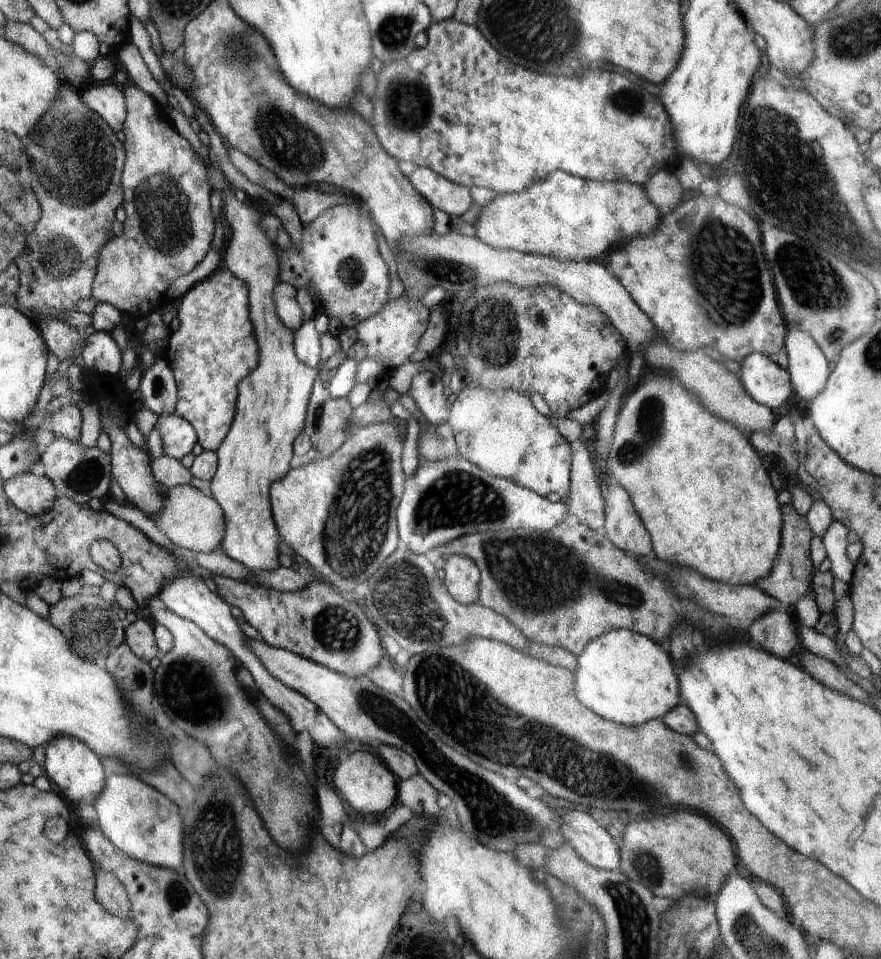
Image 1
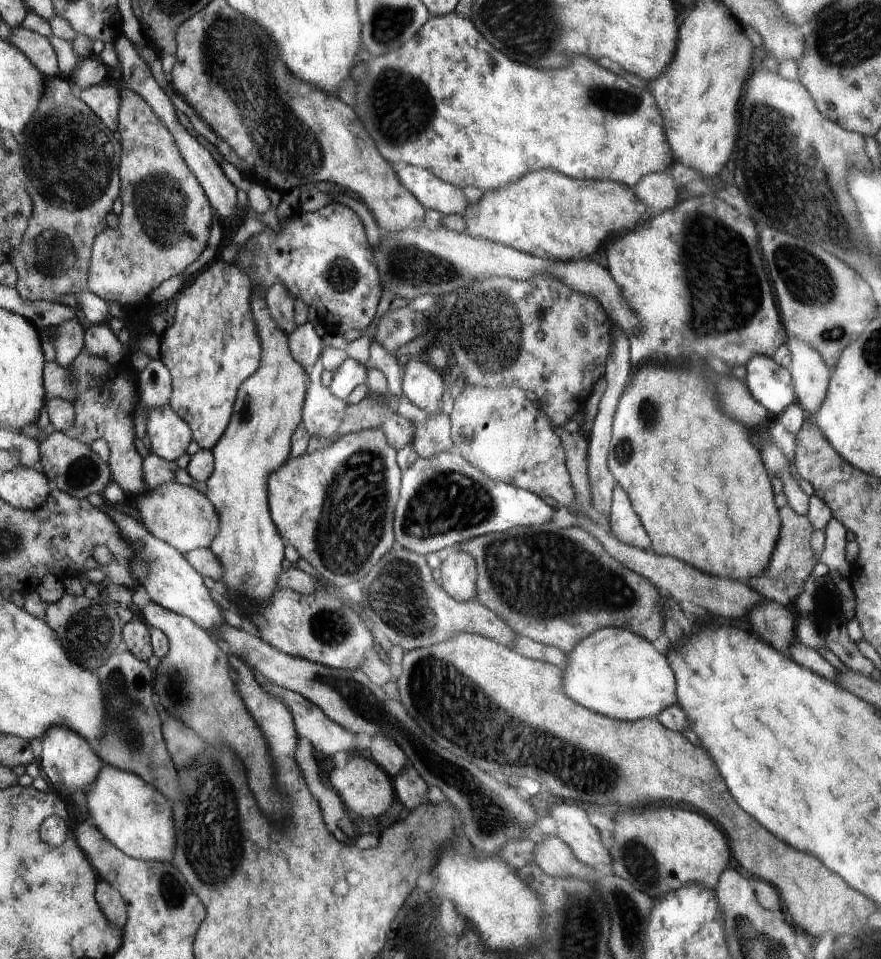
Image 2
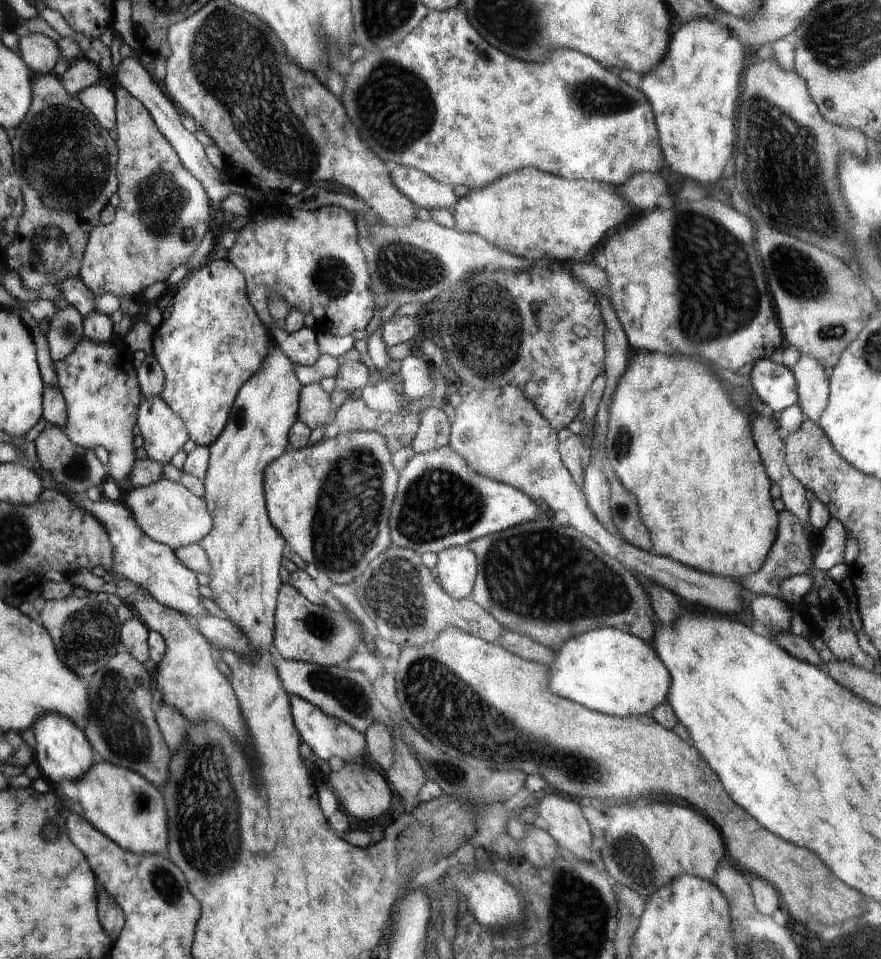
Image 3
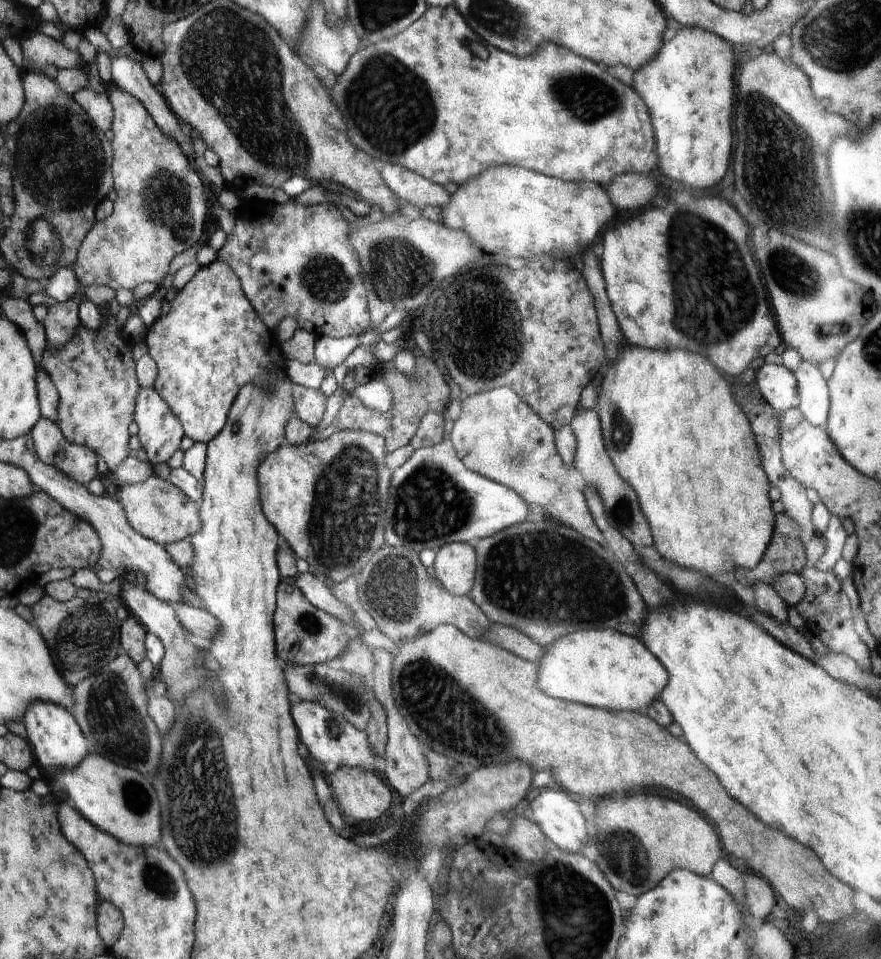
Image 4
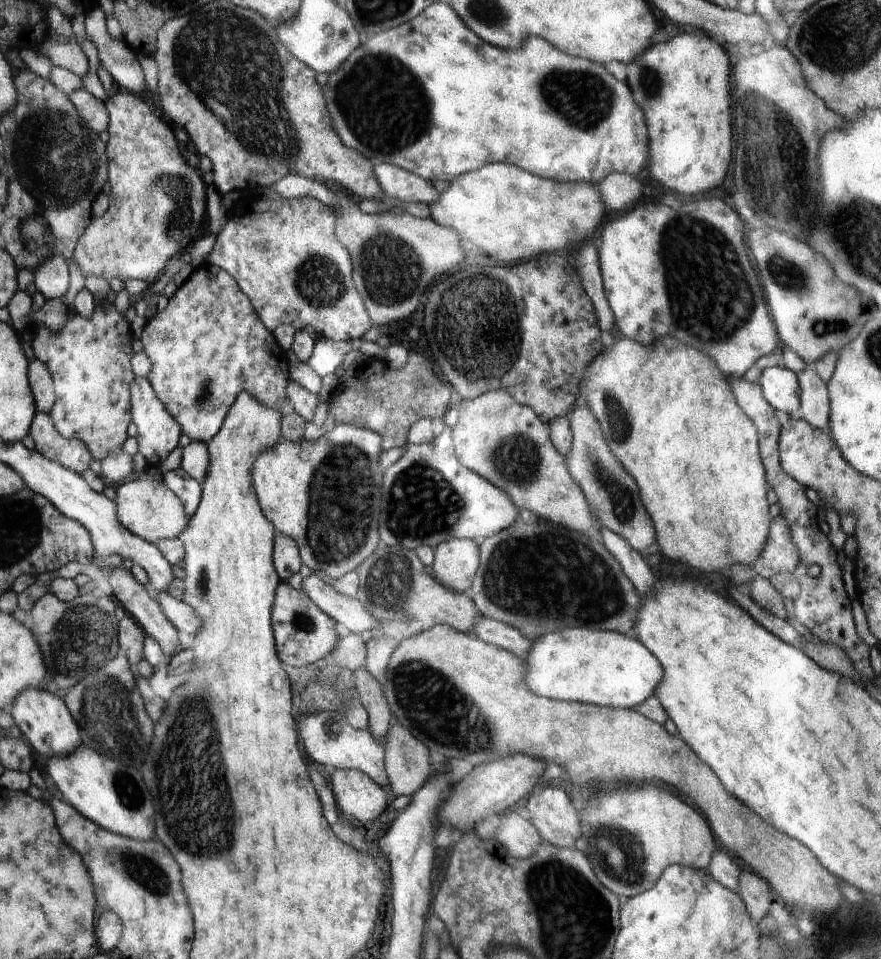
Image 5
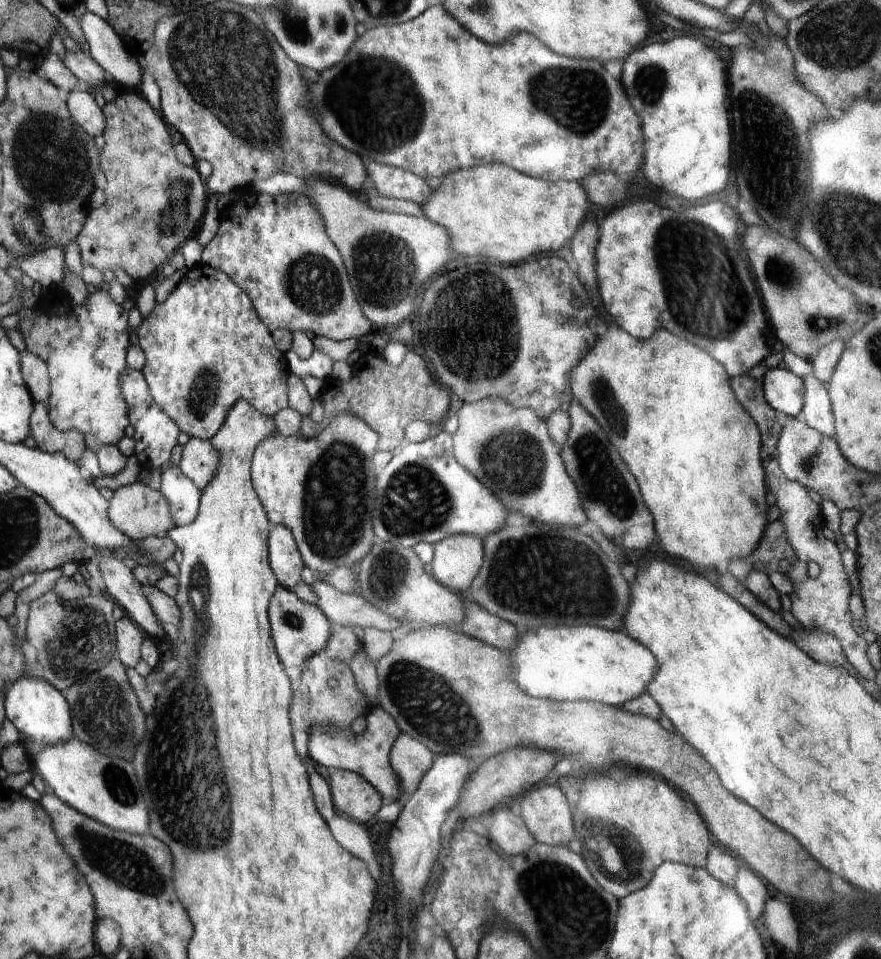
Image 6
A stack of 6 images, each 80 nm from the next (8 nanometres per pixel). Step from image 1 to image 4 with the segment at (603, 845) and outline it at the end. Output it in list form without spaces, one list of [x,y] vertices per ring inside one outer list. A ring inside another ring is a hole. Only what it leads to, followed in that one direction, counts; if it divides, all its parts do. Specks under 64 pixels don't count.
[[[552,784],[532,800],[531,808],[548,840],[565,851],[582,854],[588,840],[587,824],[573,796]]]

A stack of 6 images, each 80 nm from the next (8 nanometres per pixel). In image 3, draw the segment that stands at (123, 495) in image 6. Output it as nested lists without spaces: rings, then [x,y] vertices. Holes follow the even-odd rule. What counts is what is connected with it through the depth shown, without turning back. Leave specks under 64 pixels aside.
[[[164,477],[151,485],[134,487],[134,490],[128,494],[125,505],[133,512],[137,525],[152,540],[167,544],[174,550],[186,545],[198,544],[206,535],[210,534],[210,531],[215,526],[212,514],[209,512],[208,505],[203,497],[196,496],[180,483],[165,479]]]

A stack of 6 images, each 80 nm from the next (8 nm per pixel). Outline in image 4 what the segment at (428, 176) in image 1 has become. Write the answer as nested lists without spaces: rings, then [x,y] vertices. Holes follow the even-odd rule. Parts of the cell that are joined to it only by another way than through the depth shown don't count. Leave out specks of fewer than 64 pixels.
[[[388,163],[386,166],[380,164],[380,172],[386,186],[400,202],[407,200],[417,206],[419,210],[427,206],[440,206],[442,209],[450,200],[448,191],[442,185],[436,184],[403,166],[394,163]]]

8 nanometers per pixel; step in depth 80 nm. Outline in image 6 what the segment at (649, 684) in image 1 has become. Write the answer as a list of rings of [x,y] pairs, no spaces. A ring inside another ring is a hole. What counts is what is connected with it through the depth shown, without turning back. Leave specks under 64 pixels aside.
[[[584,625],[540,627],[519,634],[519,641],[510,653],[510,658],[513,679],[530,696],[553,701],[594,701],[615,707],[622,707],[624,703],[637,699],[658,672],[656,658],[648,652],[648,648],[632,640],[626,632]]]

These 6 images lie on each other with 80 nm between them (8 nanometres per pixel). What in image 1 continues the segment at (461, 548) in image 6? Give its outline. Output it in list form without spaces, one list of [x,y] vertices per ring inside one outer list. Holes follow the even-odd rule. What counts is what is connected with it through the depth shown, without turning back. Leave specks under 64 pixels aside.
[[[460,555],[450,557],[446,560],[442,578],[450,596],[460,604],[469,605],[479,599],[481,574],[472,559]]]

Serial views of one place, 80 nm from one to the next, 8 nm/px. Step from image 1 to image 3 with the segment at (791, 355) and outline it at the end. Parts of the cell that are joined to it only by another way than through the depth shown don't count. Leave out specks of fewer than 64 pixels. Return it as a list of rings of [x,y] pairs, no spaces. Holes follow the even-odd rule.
[[[801,354],[791,368],[795,378],[799,407],[806,419],[817,424],[829,399],[830,377],[812,355]]]

